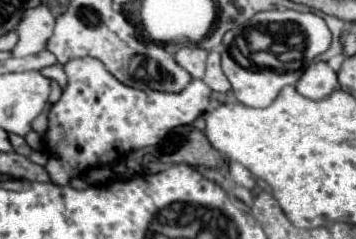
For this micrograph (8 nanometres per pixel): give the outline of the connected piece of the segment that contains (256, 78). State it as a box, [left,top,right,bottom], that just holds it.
[221,52,301,108]

